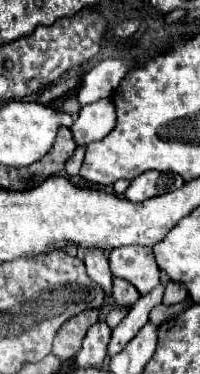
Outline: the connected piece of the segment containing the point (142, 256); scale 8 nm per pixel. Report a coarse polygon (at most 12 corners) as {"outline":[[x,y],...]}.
{"outline":[[146,246],[110,252],[110,270],[140,294],[160,284],[160,270]]}

